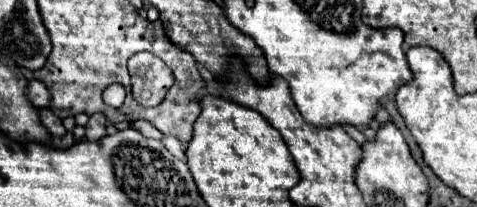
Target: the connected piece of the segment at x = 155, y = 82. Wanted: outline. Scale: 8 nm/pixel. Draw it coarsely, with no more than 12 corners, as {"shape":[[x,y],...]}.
{"shape":[[146,51],[130,57],[132,93],[158,105],[174,83],[166,63]]}

